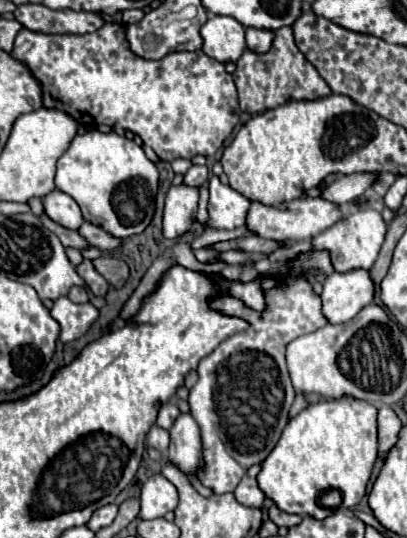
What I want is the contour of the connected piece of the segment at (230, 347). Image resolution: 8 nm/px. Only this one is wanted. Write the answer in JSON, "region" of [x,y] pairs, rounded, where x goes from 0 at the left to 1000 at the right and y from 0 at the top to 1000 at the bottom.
{"region":[[[646,519],[646,533],[656,537],[656,574],[646,582],[617,578],[592,567],[592,559],[548,548],[523,556],[518,571],[538,574],[563,586],[587,586],[612,597],[612,612],[553,630],[523,660],[504,664],[489,682],[489,708],[464,730],[464,757],[469,771],[489,786],[494,812],[499,812],[499,853],[504,853],[504,872],[489,879],[489,894],[509,905],[518,905],[533,920],[577,913],[587,901],[587,890],[602,883],[602,875],[627,864],[646,861],[656,846],[671,838],[681,827],[695,794],[705,790],[705,768],[710,757],[725,742],[725,723],[715,716],[705,678],[700,678],[700,641],[720,634],[725,626],[740,626],[749,619],[769,619],[803,604],[803,593],[789,582],[789,556],[769,545],[764,530],[744,519],[705,526],[700,537],[681,537],[666,519]]]}

